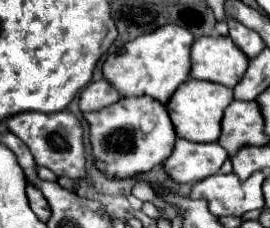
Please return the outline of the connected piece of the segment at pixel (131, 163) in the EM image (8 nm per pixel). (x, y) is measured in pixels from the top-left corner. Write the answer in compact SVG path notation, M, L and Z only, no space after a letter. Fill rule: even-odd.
M149 96L123 98L115 104L111 104L109 108L103 108L97 112L87 112L83 116L91 126L91 146L93 146L97 168L111 176L117 176L117 178L137 176L137 174L147 172L153 166L165 162L171 156L175 140L177 140L177 134L175 134L167 108ZM145 116L155 118L155 128L149 132L145 132L143 124L141 124Z

